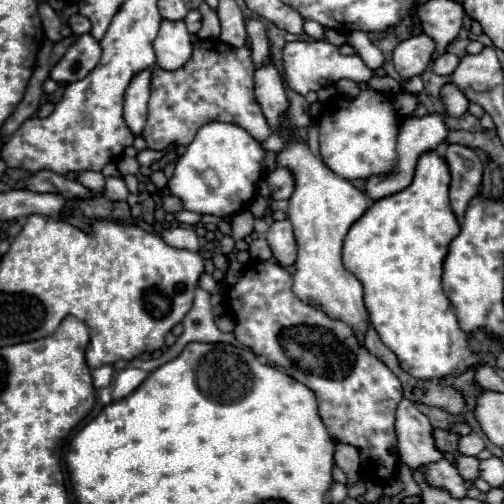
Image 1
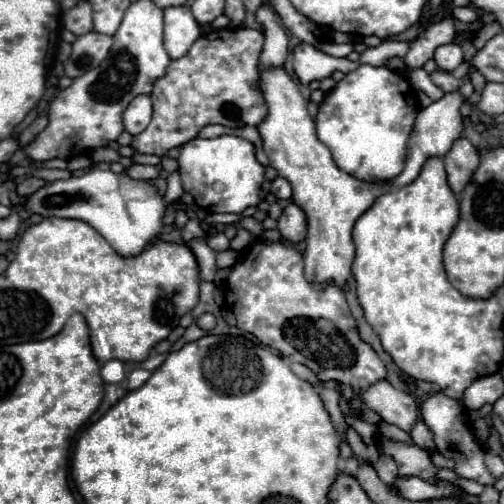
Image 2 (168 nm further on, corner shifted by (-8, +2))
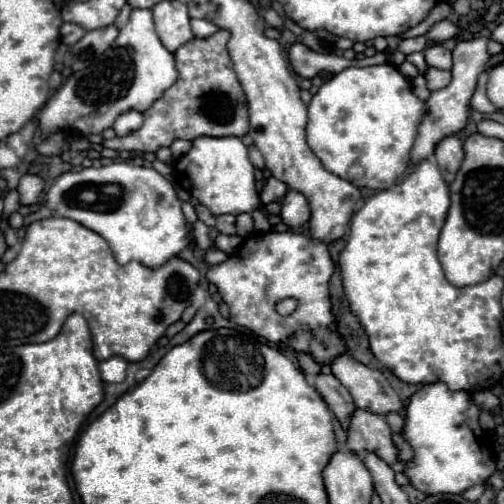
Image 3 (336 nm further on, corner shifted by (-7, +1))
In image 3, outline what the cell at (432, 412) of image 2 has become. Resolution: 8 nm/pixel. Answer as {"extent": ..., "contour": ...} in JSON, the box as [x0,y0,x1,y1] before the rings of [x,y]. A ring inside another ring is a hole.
{"extent":[405,382,495,494],"contour":[[[443,382],[427,384],[413,394],[405,408],[405,440],[413,446],[415,458],[405,474],[411,484],[425,494],[461,494],[467,488],[483,484],[495,472],[495,456],[487,440],[479,440],[479,408],[467,392],[451,392]]]}

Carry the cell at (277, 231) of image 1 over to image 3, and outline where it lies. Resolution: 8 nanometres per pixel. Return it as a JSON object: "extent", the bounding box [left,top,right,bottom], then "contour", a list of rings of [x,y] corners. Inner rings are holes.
{"extent":[281,190,309,230],"contour":[[[289,190],[285,194],[283,204],[281,204],[281,218],[293,230],[297,230],[305,222],[309,222],[309,204],[303,198],[303,194],[299,194],[295,190]]]}

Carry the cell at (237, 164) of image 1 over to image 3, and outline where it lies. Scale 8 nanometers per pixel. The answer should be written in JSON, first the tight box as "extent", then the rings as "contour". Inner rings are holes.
{"extent":[175,136,261,216],"contour":[[[199,136],[199,138],[195,138],[191,150],[175,162],[175,170],[181,174],[181,176],[177,176],[181,188],[185,188],[193,198],[197,198],[199,204],[207,206],[211,210],[211,214],[215,214],[215,216],[219,216],[219,214],[237,216],[237,214],[253,212],[255,208],[259,208],[261,200],[259,200],[257,190],[255,190],[255,168],[249,162],[247,146],[237,136],[223,136],[223,138]]]}

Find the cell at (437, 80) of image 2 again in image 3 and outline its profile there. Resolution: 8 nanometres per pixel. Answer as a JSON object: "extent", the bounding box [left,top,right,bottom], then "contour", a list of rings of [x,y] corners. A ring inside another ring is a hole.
{"extent":[425,68,451,90],"contour":[[[427,68],[425,72],[427,78],[427,88],[433,90],[441,90],[451,82],[451,72],[449,70],[437,70],[437,68]]]}

